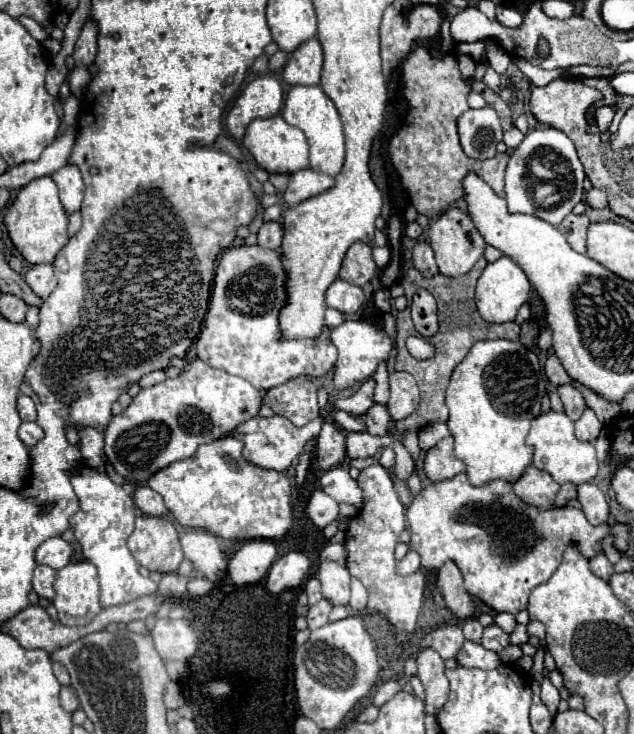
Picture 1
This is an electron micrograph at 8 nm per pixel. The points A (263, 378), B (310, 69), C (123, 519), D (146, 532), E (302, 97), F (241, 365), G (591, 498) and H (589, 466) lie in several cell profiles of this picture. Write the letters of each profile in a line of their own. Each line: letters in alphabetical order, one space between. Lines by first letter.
A F
B
C
D
E
G
H

